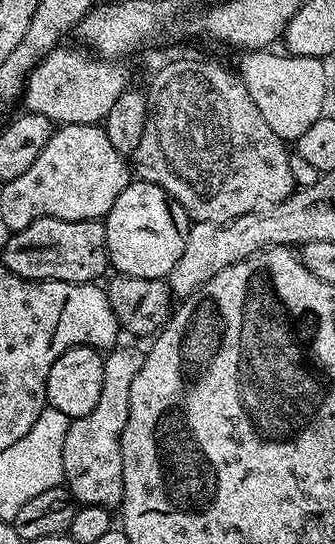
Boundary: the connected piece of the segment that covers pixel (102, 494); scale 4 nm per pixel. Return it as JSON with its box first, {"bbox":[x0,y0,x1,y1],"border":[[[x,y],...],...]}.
{"bbox":[62,345,145,511],"border":[[[123,345],[104,353],[102,391],[98,395],[98,403],[90,415],[77,417],[69,424],[66,443],[62,447],[63,484],[72,494],[72,500],[80,505],[97,505],[109,511],[115,510],[124,500],[120,440],[130,407],[130,383],[134,383],[134,375],[142,371],[145,354],[143,348]]]}

